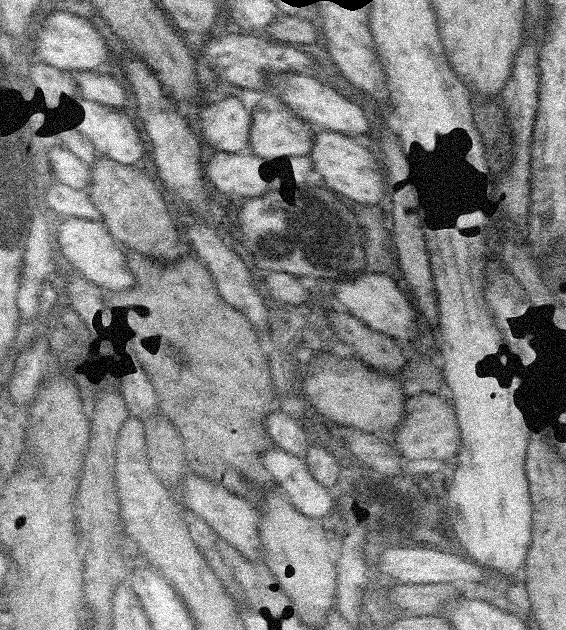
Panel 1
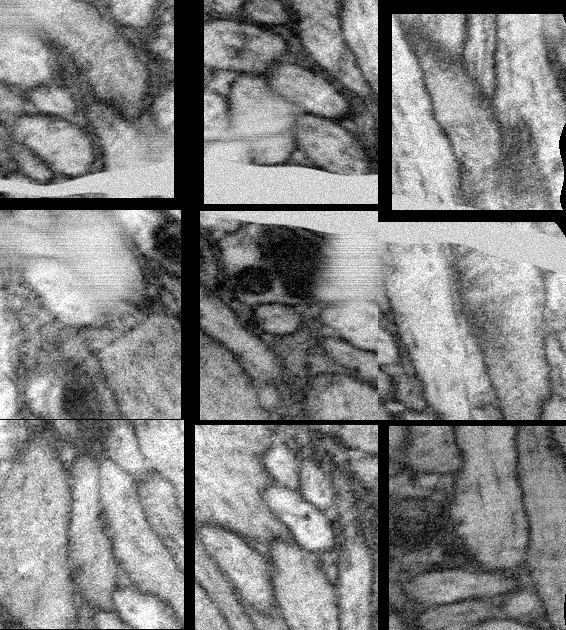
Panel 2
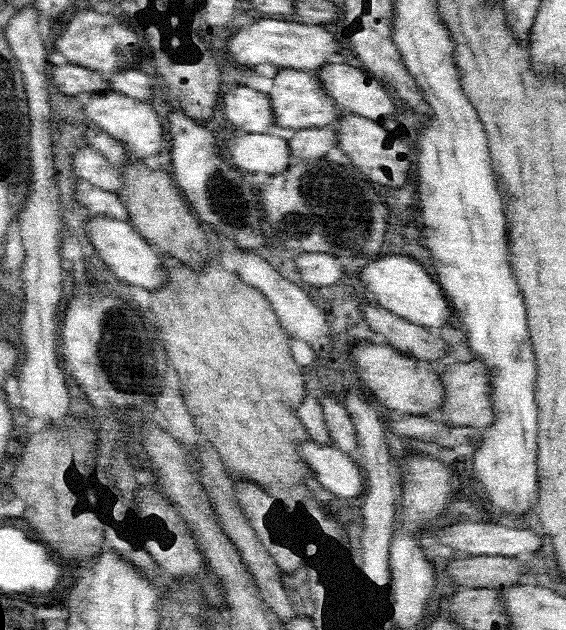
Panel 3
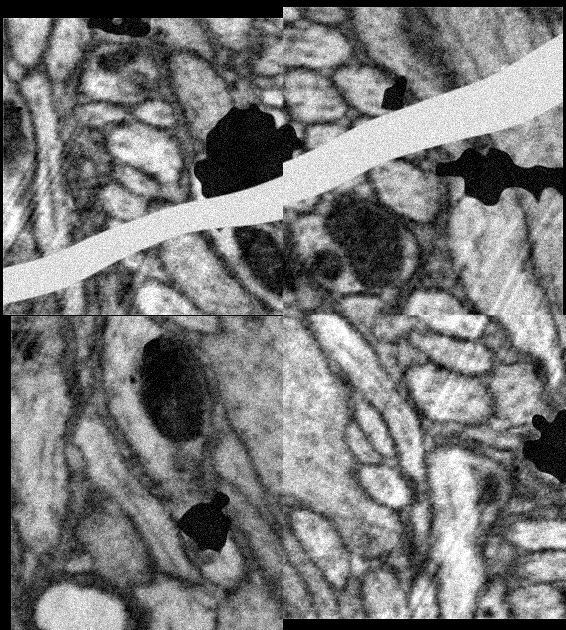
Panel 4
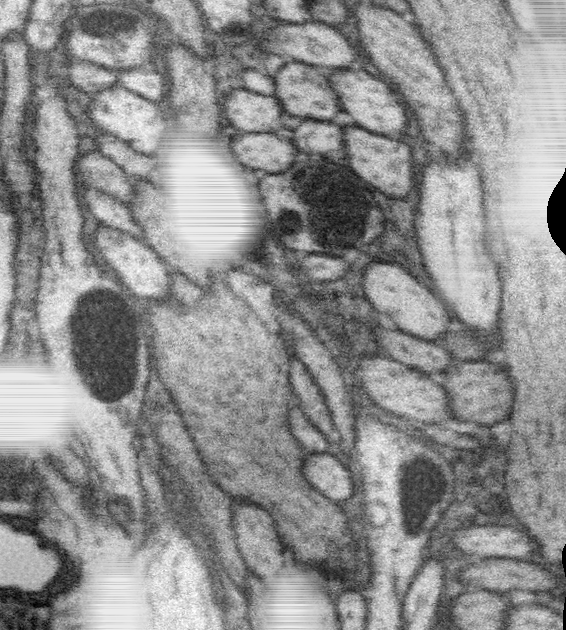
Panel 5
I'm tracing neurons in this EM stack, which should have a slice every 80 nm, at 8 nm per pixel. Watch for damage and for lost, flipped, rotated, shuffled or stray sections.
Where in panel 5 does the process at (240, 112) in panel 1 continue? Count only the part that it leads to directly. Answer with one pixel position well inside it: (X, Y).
(247, 113)

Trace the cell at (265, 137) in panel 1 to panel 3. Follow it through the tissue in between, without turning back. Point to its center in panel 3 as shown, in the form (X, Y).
(298, 103)

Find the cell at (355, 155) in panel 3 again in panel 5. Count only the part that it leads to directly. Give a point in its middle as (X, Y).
(388, 165)

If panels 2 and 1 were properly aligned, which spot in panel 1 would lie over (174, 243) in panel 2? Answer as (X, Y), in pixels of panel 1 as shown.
(221, 212)

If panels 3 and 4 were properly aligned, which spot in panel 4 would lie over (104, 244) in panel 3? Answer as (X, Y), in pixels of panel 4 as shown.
(135, 300)

